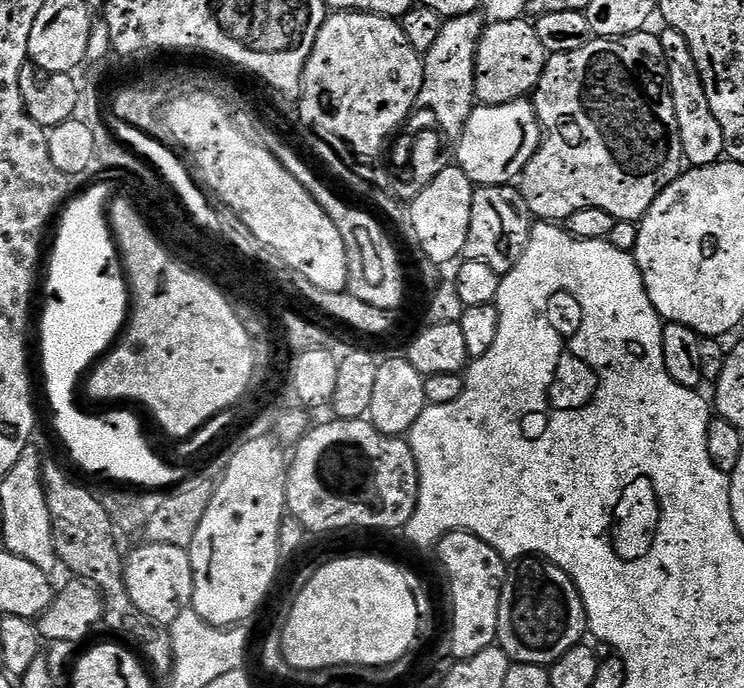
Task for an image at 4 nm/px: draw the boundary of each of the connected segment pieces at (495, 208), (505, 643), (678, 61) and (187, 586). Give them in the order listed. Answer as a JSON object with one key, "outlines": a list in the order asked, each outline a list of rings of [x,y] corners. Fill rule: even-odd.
{"outlines":[[[[485,184],[472,194],[470,234],[466,234],[464,256],[474,262],[486,262],[490,270],[509,272],[522,258],[532,233],[534,217],[522,198],[519,187],[506,184]]],[[[521,558],[511,565],[500,592],[498,647],[518,664],[551,666],[566,650],[585,639],[588,614],[576,584],[543,558]]],[[[665,27],[663,31],[659,33],[659,37],[662,42],[662,54],[668,63],[670,94],[674,98],[674,114],[678,118],[678,134],[682,138],[684,159],[689,165],[698,168],[717,163],[724,156],[722,126],[718,126],[718,118],[714,118],[714,110],[710,110],[710,98],[706,98],[706,86],[694,62],[694,54],[690,50],[688,40],[682,38],[678,30]]],[[[147,542],[141,544],[141,548],[134,549],[130,554],[127,553],[124,561],[126,590],[130,594],[131,600],[134,601],[134,606],[138,606],[138,610],[142,610],[142,614],[149,616],[156,624],[169,626],[178,618],[178,614],[186,610],[192,603],[194,570],[190,562],[190,554],[187,548],[179,548],[178,546],[149,544]]]]}

